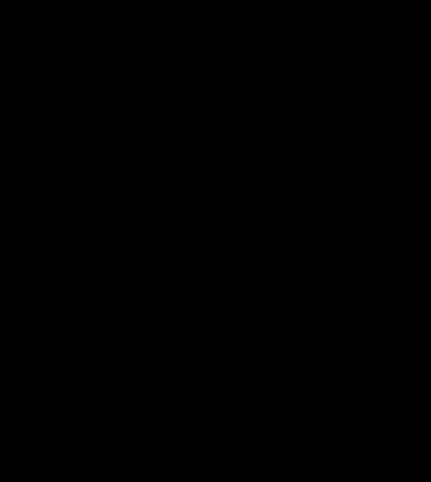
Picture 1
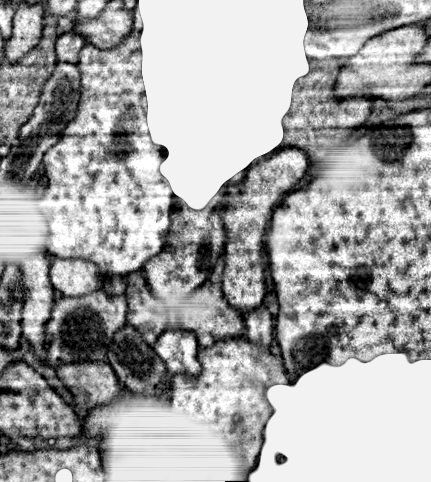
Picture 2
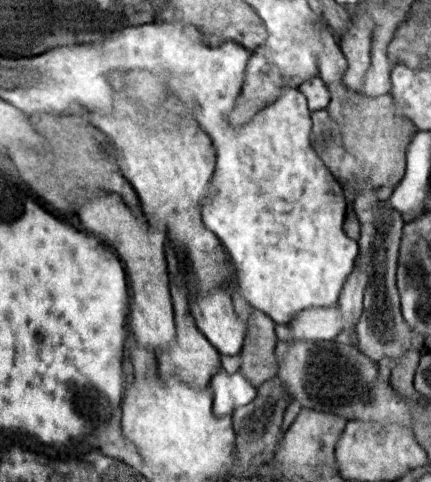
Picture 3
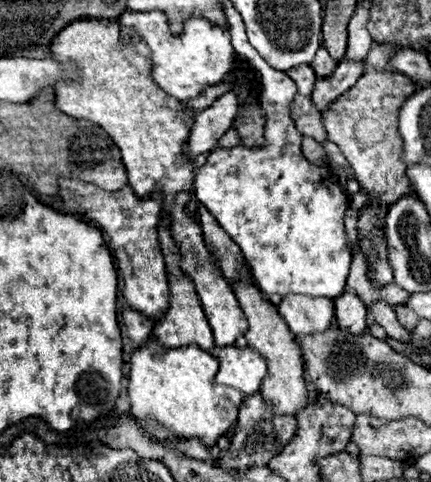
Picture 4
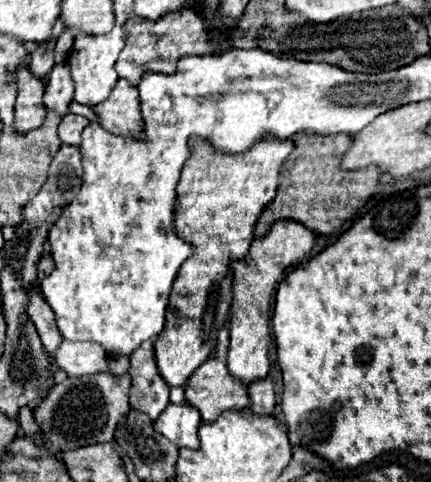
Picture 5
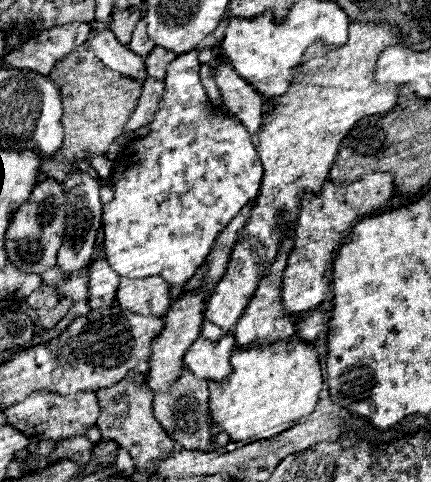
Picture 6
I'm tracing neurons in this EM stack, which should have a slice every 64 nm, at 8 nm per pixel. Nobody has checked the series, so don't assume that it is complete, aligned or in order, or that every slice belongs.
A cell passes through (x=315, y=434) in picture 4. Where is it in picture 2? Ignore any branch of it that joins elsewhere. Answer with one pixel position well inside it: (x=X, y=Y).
(x=91, y=384)

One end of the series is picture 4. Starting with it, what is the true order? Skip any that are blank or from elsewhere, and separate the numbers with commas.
4, 6, 3, 5, 2

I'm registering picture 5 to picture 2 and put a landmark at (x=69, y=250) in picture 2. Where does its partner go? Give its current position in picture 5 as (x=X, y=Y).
(x=72, y=331)

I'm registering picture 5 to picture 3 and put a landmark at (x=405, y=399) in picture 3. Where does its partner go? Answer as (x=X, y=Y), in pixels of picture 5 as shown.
(x=4, y=440)

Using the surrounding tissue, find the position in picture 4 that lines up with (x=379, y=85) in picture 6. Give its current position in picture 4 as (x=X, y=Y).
(x=82, y=93)

